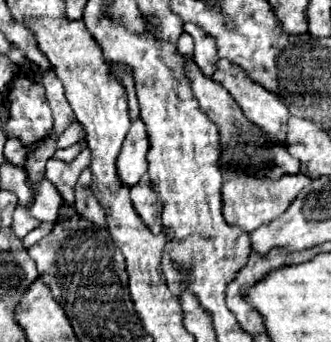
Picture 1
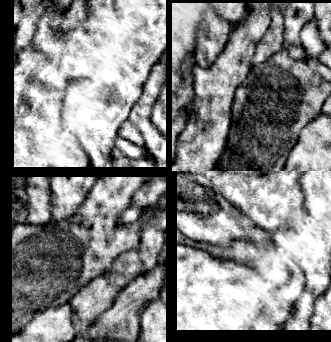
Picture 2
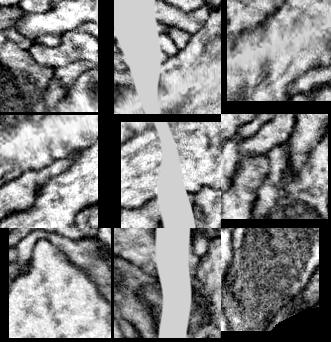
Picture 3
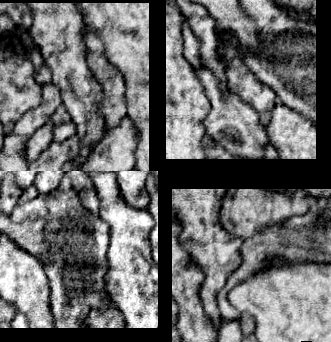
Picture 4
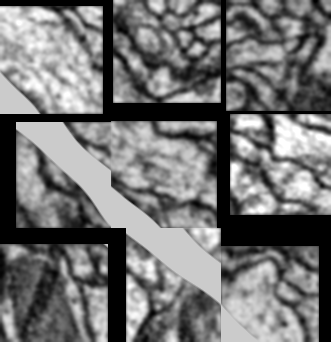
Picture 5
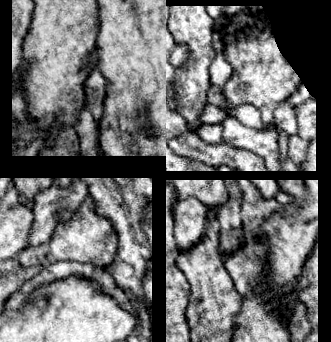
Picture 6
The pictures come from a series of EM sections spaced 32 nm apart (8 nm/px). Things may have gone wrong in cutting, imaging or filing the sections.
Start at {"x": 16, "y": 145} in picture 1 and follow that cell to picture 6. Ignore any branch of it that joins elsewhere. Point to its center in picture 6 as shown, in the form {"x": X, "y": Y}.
{"x": 285, "y": 117}

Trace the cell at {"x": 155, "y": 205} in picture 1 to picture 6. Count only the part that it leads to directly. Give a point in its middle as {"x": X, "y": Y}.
{"x": 191, "y": 216}

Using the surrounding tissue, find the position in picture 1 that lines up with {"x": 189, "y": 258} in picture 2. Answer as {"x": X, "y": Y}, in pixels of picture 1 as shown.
{"x": 330, "y": 260}

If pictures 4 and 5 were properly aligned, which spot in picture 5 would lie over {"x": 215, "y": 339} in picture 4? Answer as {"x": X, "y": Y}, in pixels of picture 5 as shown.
{"x": 314, "y": 267}

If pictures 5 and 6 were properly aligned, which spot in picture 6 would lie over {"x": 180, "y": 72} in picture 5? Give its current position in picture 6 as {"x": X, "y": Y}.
{"x": 185, "y": 134}

